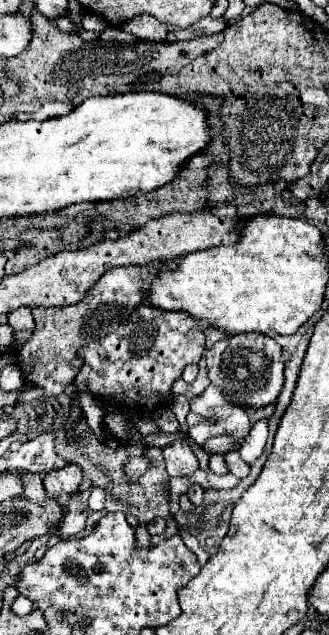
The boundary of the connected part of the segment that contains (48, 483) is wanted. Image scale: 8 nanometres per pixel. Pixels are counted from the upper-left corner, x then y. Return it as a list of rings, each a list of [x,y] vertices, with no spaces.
[[[68,462],[64,468],[50,470],[44,476],[44,488],[48,496],[56,496],[56,500],[68,500],[82,482],[82,470],[78,464]]]

